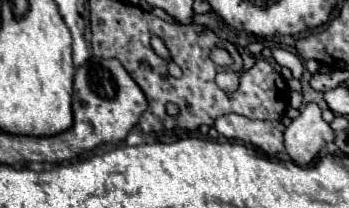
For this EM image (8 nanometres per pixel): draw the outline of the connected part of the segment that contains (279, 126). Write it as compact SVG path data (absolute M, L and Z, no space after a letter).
M237 113L223 115L215 121L215 129L227 139L239 139L253 143L267 155L277 155L283 151L283 123L281 121L257 121Z

